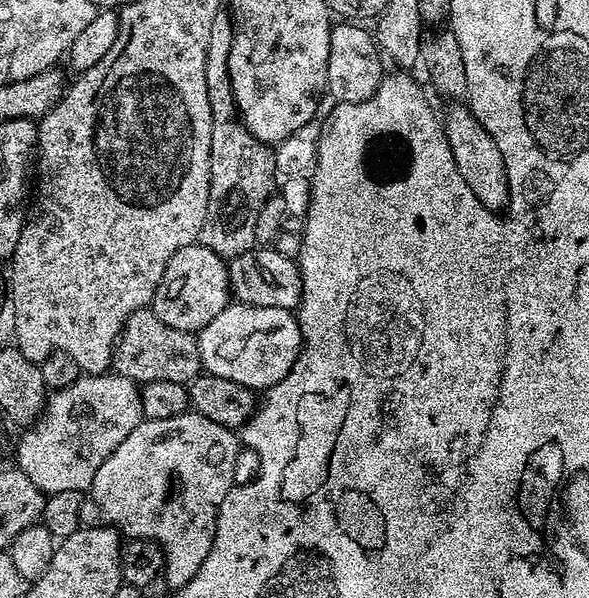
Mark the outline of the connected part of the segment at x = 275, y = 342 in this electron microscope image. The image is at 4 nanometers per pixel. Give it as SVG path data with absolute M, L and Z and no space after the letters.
M251 302L229 304L197 335L197 348L200 354L201 367L212 376L238 382L253 390L273 388L296 366L301 359L304 336L300 332L300 321L295 311L274 306L258 306Z

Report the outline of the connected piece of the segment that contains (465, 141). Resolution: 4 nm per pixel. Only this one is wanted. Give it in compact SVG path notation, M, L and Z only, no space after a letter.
M460 102L448 104L448 113L442 116L444 137L450 142L458 174L466 178L466 186L474 190L482 206L499 213L510 204L510 169L504 161L504 152L498 150L496 137L489 134L483 119L473 114L469 107L463 108L462 104Z

